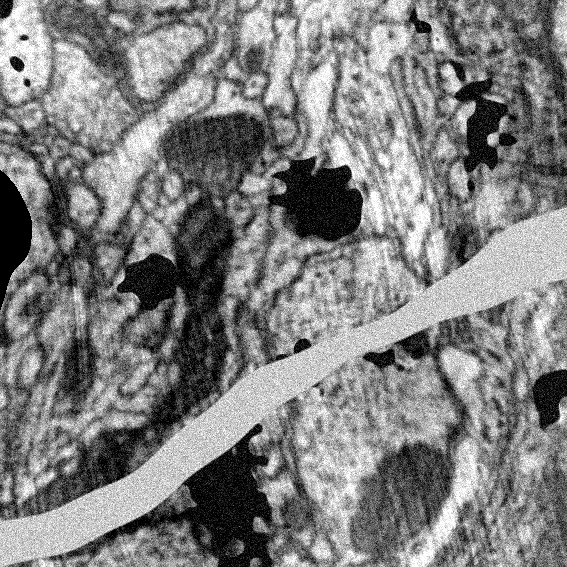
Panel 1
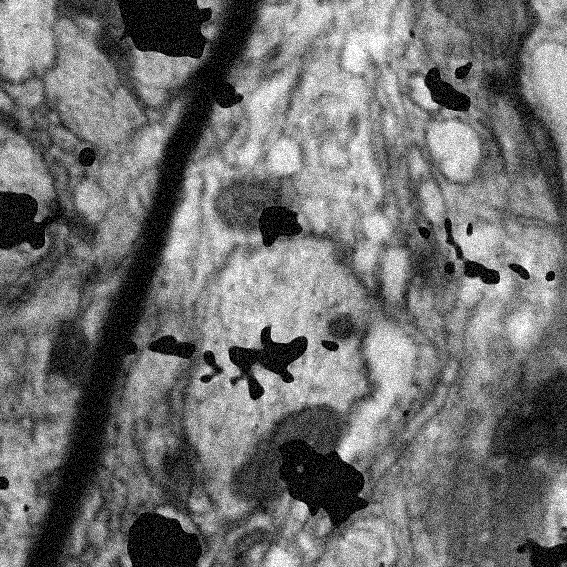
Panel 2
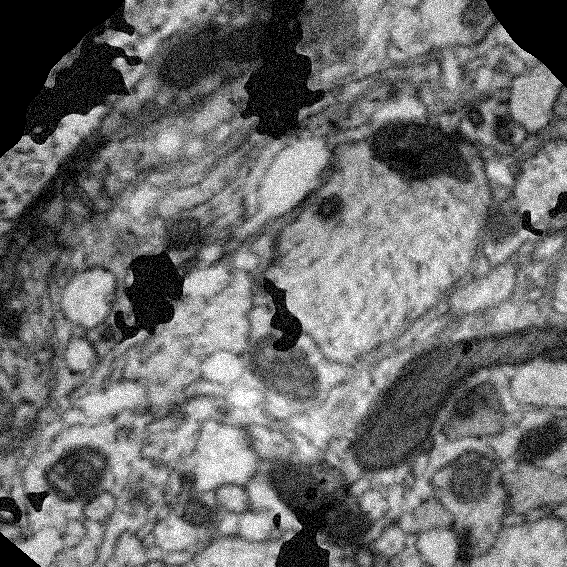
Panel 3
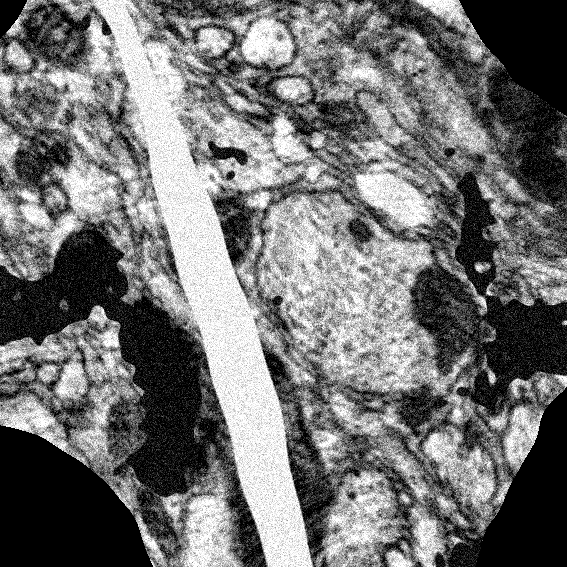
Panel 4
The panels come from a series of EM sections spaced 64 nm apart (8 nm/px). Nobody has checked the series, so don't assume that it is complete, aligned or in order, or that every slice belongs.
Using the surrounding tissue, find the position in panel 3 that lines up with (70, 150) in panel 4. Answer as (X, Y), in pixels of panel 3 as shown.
(183, 467)

